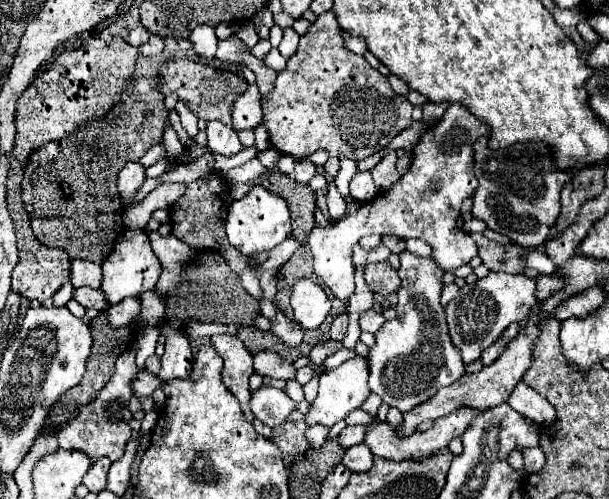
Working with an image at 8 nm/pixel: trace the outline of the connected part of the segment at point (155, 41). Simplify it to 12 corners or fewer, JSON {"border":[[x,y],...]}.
{"border":[[151,35],[149,41],[139,47],[143,55],[157,55],[163,51],[163,39]]}

